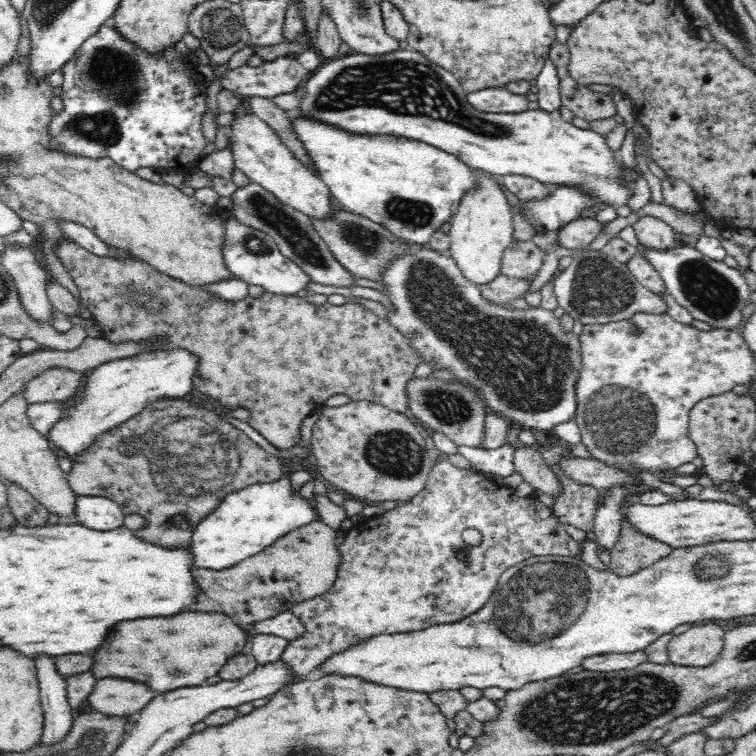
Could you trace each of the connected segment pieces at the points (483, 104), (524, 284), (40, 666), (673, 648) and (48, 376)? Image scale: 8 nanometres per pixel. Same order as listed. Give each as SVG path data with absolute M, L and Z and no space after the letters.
M492 88L467 94L469 107L483 113L516 114L528 109L528 100L504 88Z
M501 274L494 280L477 285L477 287L489 304L510 307L510 303L515 299L524 297L529 283L529 280L526 279L507 277L505 274Z
M48 654L34 657L44 715L41 744L54 744L62 740L74 722L66 677L58 672L54 658Z
M708 622L674 635L668 644L668 663L676 666L710 666L722 653L724 633L721 623Z
M52 366L42 374L30 378L24 384L21 396L30 406L42 402L62 403L76 394L76 390L80 388L80 378L80 372L64 366Z

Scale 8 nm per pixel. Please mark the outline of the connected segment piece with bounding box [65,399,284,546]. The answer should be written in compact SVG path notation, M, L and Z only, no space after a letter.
M183 399L154 401L141 413L97 436L86 450L74 456L71 470L65 473L66 480L77 495L109 498L118 503L125 516L137 514L146 519L146 528L134 531L138 538L160 546L190 546L194 524L200 524L218 508L227 494L284 476L282 459L260 447L238 426L231 419L225 420Z

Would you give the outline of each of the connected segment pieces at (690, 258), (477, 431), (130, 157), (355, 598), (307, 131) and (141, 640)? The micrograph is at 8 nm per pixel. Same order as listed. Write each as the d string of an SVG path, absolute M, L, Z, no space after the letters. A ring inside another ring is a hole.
M681 244L665 251L640 248L640 253L658 271L658 276L664 281L664 292L688 309L693 318L706 322L714 329L737 330L743 309L751 304L753 292L741 269L728 267L724 262L704 256L696 248Z
M413 377L405 386L407 408L418 420L428 424L432 430L450 438L456 446L483 448L485 418L490 412L478 391L462 382L435 377Z
M110 18L110 20L105 22L102 30L98 31L96 36L87 40L82 48L78 49L76 56L63 67L64 82L62 84L62 90L64 92L62 92L61 98L64 101L64 110L55 114L49 124L49 131L53 136L53 144L57 144L57 148L65 150L68 154L77 154L78 156L86 158L112 158L122 169L132 173L135 173L140 168L146 167L155 170L158 168L174 168L174 170L183 172L195 170L197 165L195 165L194 162L207 144L206 138L202 133L202 116L206 114L207 109L207 87L203 86L201 83L197 83L190 77L189 73L191 70L194 70L194 67L190 65L187 58L182 64L175 62L174 58L176 58L175 48L166 49L166 54L164 54L162 58L153 58L153 56L147 54L144 49L140 49L134 44L127 42L119 32L115 30L114 21Z
M449 459L440 461L432 467L424 490L421 490L415 497L412 497L407 503L394 508L394 510L388 511L388 514L384 514L384 516L364 518L348 530L346 541L339 546L341 563L339 564L340 568L338 568L336 584L321 595L295 604L292 607L292 612L302 623L303 634L300 639L296 638L293 642L290 642L288 648L282 654L281 661L289 664L293 674L302 681L308 672L312 672L312 669L320 666L325 660L332 658L334 654L342 654L342 652L346 652L346 650L350 650L354 646L370 642L372 637L385 634L413 633L414 631L424 630L437 624L450 624L461 621L463 618L469 617L477 610L480 610L489 601L489 598L498 586L498 582L500 582L500 577L511 566L530 557L550 557L553 555L558 558L566 558L581 556L581 543L572 539L572 536L566 533L565 526L553 517L553 511L544 506L535 496L527 498L518 497L514 490L508 489L502 484L498 485L496 482L482 479L482 477L472 472L460 469L456 465L452 465ZM470 528L479 530L481 533L481 544L479 546L468 545L462 539L464 530Z
M290 113L290 125L302 143L304 153L312 160L320 173L320 179L330 189L342 208L359 214L384 225L396 236L412 243L428 244L444 222L448 222L456 214L460 198L466 190L474 186L473 170L463 164L456 156L424 142L414 142L406 138L394 136L360 136L350 134L346 130L328 126L324 122L316 122L313 118L299 113Z
M182 612L174 618L142 618L134 622L122 622L122 626L114 628L110 634L110 642L102 650L96 650L96 664L91 673L96 679L101 678L130 678L136 682L148 684L158 694L171 690L204 685L208 678L218 675L220 669L230 657L244 654L247 635L241 625L227 614L202 612Z

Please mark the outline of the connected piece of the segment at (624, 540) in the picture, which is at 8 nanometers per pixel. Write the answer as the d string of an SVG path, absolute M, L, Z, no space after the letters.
M623 520L622 534L611 550L609 571L617 576L626 577L661 561L670 548L662 542L654 541L635 532L631 525Z

